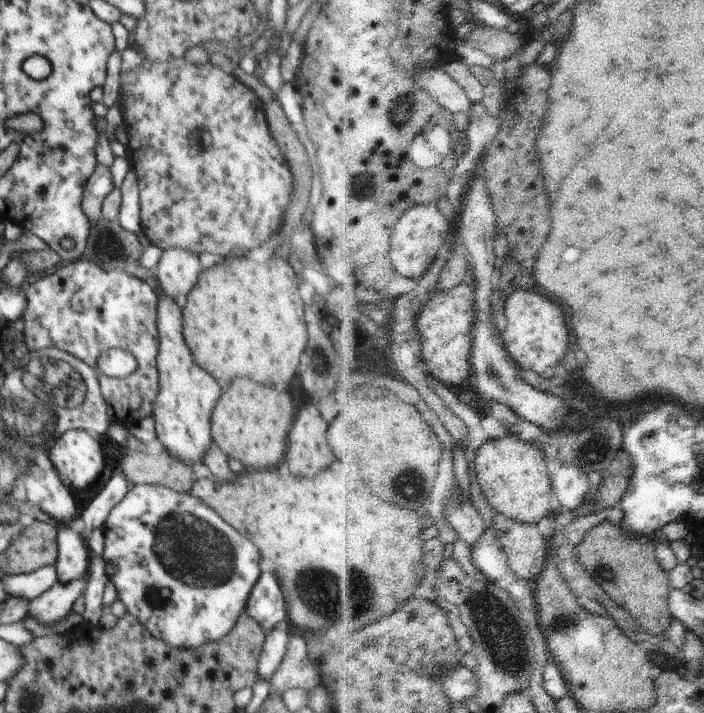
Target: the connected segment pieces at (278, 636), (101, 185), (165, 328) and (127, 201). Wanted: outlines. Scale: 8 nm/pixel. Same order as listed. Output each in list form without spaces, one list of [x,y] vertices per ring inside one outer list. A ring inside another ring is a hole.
[[[278,627],[265,633],[265,636],[256,676],[258,679],[270,683],[272,674],[276,674],[276,668],[284,660],[289,643],[289,633],[285,627]]]
[[[97,164],[92,176],[87,180],[81,202],[82,212],[90,220],[90,224],[96,224],[100,220],[103,215],[103,202],[112,190],[114,185],[110,169]]]
[[[160,296],[157,304],[158,354],[156,368],[158,370],[160,390],[154,400],[156,434],[164,448],[184,464],[204,464],[204,454],[212,448],[211,418],[216,408],[221,386],[200,368],[183,335],[182,309],[172,298]]]
[[[131,168],[128,174],[126,174],[120,190],[121,205],[116,217],[124,230],[136,234],[142,230],[142,222],[138,181],[136,180],[134,169]]]

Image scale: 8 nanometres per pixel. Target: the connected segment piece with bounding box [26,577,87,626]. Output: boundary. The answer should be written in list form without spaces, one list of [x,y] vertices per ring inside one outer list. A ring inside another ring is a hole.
[[[86,577],[66,584],[56,581],[56,584],[42,596],[29,600],[26,616],[34,618],[42,626],[52,626],[74,612],[72,610],[74,602],[85,592],[86,585]]]

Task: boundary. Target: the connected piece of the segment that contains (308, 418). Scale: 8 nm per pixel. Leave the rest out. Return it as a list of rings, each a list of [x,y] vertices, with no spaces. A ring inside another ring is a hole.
[[[308,404],[298,412],[290,428],[286,452],[286,462],[294,476],[316,476],[332,464],[334,454],[326,444],[326,426],[316,405]]]

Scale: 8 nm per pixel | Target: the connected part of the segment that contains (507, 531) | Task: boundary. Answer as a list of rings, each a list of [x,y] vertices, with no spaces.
[[[503,514],[493,518],[499,544],[508,555],[512,570],[526,580],[537,582],[549,561],[549,541],[538,524],[518,522]]]

